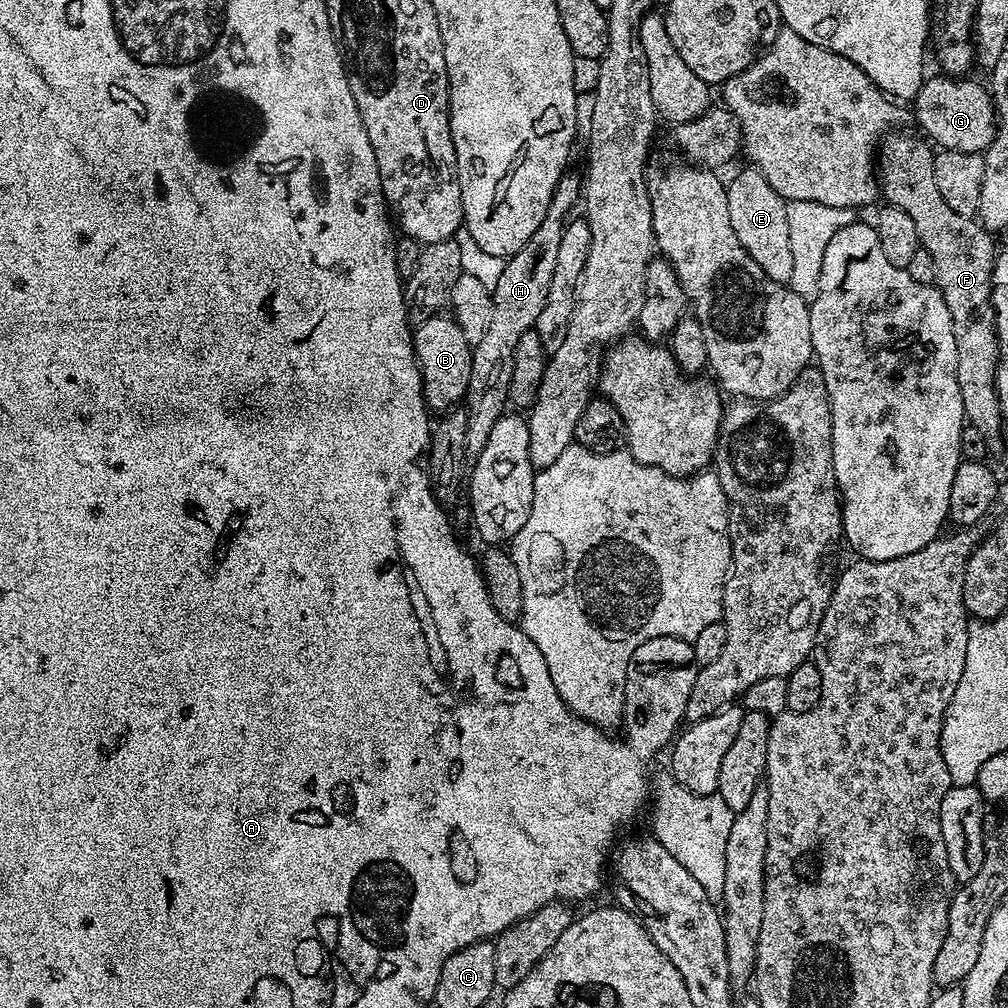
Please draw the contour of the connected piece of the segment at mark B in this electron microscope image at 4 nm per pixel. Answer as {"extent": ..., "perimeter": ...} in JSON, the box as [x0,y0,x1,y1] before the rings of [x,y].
{"extent":[412,314,473,414],"perimeter":[[[448,314],[426,316],[415,325],[412,345],[420,364],[420,376],[424,379],[425,404],[436,414],[457,407],[468,394],[473,349],[473,345],[466,342],[466,334],[462,334],[462,326]]]}

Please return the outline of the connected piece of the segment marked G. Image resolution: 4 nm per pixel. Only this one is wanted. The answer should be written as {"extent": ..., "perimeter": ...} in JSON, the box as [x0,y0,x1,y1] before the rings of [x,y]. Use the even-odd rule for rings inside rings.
{"extent":[912,74,999,153],"perimeter":[[[939,74],[932,78],[927,77],[920,87],[916,99],[913,101],[912,110],[914,118],[918,120],[924,133],[937,147],[945,151],[960,153],[984,153],[992,144],[999,128],[999,117],[996,115],[995,99],[984,87],[972,82],[970,78],[955,78]]]}

